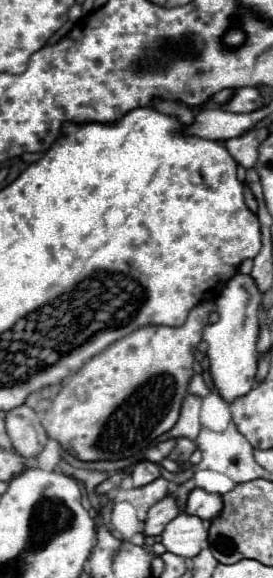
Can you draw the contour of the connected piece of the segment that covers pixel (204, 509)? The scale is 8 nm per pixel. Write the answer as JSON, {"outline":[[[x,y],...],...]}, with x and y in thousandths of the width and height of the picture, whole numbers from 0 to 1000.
{"outline":[[[707,846],[707,853],[692,856],[678,884],[700,888],[700,891],[722,891],[736,898],[780,901],[802,891],[810,877],[817,877],[810,856],[773,856],[773,853],[744,849],[744,846]]]}

